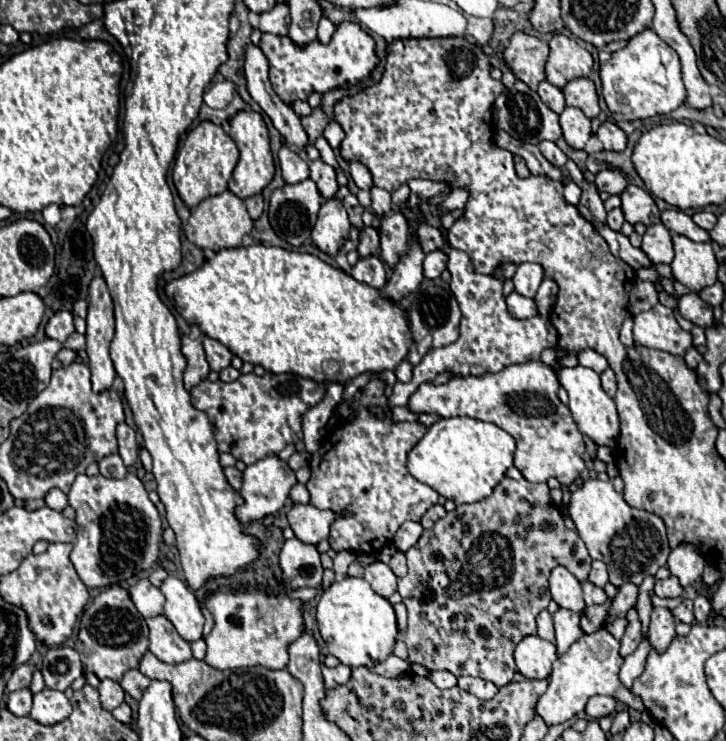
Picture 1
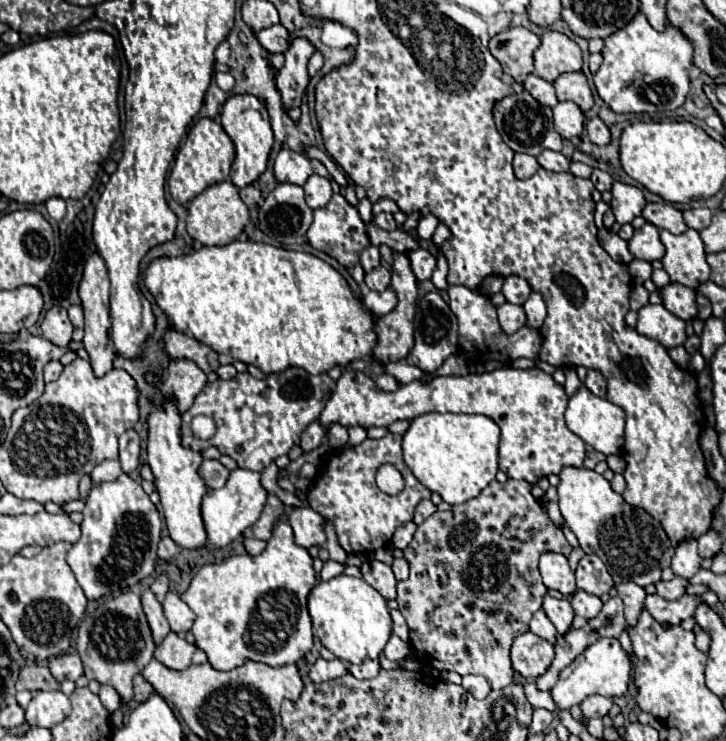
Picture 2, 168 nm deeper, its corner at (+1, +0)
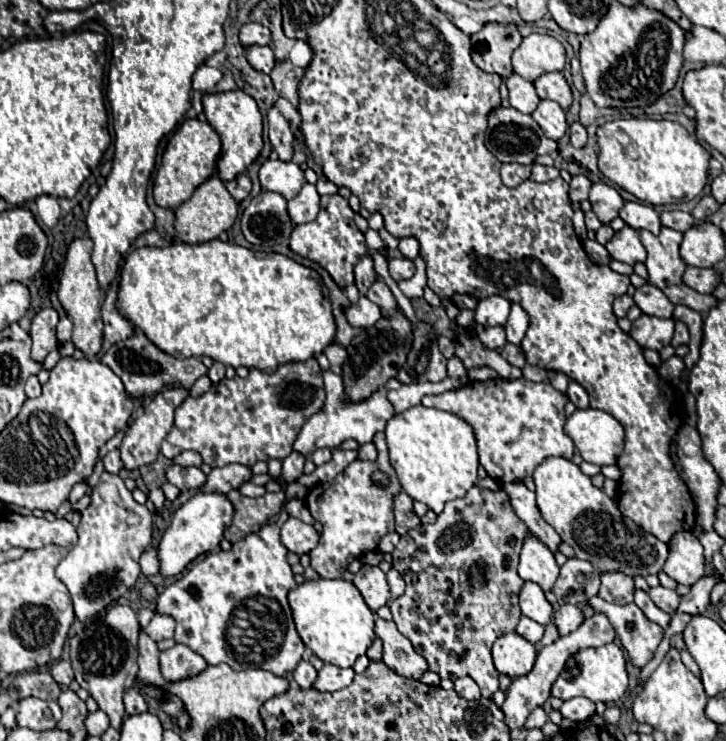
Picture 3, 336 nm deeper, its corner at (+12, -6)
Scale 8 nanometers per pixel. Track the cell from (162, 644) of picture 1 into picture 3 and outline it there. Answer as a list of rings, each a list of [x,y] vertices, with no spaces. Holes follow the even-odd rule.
[[[176,644],[174,648],[160,652],[162,676],[168,682],[180,682],[184,678],[198,676],[206,666],[208,666],[208,662],[184,644]]]

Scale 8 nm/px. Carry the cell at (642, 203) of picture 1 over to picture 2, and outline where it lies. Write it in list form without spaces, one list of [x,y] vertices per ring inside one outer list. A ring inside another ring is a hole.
[[[615,182],[611,194],[613,194],[611,210],[613,210],[619,224],[627,224],[633,218],[643,214],[643,208],[645,208],[647,200],[645,200],[643,192],[637,186]]]

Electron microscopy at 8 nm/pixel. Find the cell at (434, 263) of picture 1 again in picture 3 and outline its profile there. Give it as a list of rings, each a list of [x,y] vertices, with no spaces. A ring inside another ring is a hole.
[[[398,258],[398,260],[388,260],[388,272],[390,276],[396,280],[396,282],[402,282],[402,280],[408,280],[414,276],[414,264],[412,260],[408,258]]]

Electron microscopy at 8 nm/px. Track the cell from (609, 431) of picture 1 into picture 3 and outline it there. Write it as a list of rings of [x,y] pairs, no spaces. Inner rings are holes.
[[[576,410],[566,420],[566,434],[574,440],[582,458],[598,466],[616,464],[624,450],[624,428],[604,410]]]

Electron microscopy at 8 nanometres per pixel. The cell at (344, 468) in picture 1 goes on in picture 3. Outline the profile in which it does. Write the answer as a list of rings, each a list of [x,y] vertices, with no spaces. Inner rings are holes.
[[[384,432],[376,434],[376,450],[378,458],[374,462],[364,462],[364,460],[354,460],[350,466],[340,472],[334,482],[322,486],[322,488],[310,488],[304,502],[314,516],[322,524],[322,534],[320,534],[320,544],[308,554],[310,556],[310,566],[318,572],[320,578],[342,578],[346,566],[352,560],[362,558],[366,552],[374,550],[378,546],[378,540],[394,532],[394,512],[392,512],[392,500],[398,492],[402,492],[398,476],[394,468],[390,466],[388,460],[388,446]],[[376,470],[382,470],[388,476],[388,484],[376,484],[372,480],[372,474]]]

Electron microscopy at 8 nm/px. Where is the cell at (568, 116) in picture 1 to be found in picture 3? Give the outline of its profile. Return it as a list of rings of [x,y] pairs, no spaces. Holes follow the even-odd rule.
[[[540,100],[538,108],[532,112],[532,118],[538,122],[544,136],[552,140],[560,140],[568,130],[564,110],[552,100]]]

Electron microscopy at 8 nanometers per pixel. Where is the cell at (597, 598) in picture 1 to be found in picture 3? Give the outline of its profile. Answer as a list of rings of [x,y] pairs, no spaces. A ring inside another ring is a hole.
[[[572,604],[560,606],[560,610],[554,614],[554,624],[556,624],[560,636],[570,634],[570,632],[576,630],[582,622],[584,622],[582,612],[580,612],[576,606],[572,606]]]

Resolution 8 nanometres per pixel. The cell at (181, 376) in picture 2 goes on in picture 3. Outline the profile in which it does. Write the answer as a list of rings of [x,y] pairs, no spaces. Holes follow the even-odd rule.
[[[180,386],[172,388],[172,390],[166,390],[166,392],[160,392],[150,400],[150,404],[144,410],[144,416],[138,416],[132,422],[132,426],[128,426],[126,436],[124,436],[124,440],[118,448],[126,470],[136,470],[140,466],[150,466],[152,462],[156,462],[156,458],[160,454],[160,444],[166,438],[166,434],[172,430],[174,410],[184,402],[184,398],[188,398],[188,390],[184,390]]]

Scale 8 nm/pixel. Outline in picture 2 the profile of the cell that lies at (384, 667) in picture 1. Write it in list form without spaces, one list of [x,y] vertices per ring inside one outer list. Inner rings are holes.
[[[367,660],[367,662],[359,664],[359,666],[349,664],[347,670],[349,670],[355,678],[359,678],[359,680],[363,680],[363,678],[375,678],[375,676],[381,672],[381,664],[379,664],[379,660]]]

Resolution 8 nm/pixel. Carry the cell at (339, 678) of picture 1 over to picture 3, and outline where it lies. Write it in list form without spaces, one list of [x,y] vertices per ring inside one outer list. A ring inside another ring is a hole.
[[[300,662],[296,668],[294,668],[294,672],[292,672],[292,680],[302,688],[302,690],[306,690],[306,688],[310,688],[312,684],[314,684],[314,680],[316,680],[316,668],[312,668],[312,664],[308,664],[308,662]]]

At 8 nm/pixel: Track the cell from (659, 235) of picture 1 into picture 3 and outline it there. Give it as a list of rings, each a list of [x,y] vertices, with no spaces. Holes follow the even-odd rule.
[[[624,226],[622,230],[618,230],[608,242],[606,242],[606,250],[608,254],[618,260],[618,262],[626,262],[630,266],[634,266],[636,262],[644,262],[646,260],[646,250],[640,242],[640,236],[634,228]]]

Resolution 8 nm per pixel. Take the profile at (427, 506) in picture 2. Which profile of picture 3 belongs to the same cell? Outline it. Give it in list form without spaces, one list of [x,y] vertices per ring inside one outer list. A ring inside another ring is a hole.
[[[404,492],[394,496],[394,518],[396,518],[396,532],[400,536],[420,524],[420,518],[412,510],[412,498]]]

